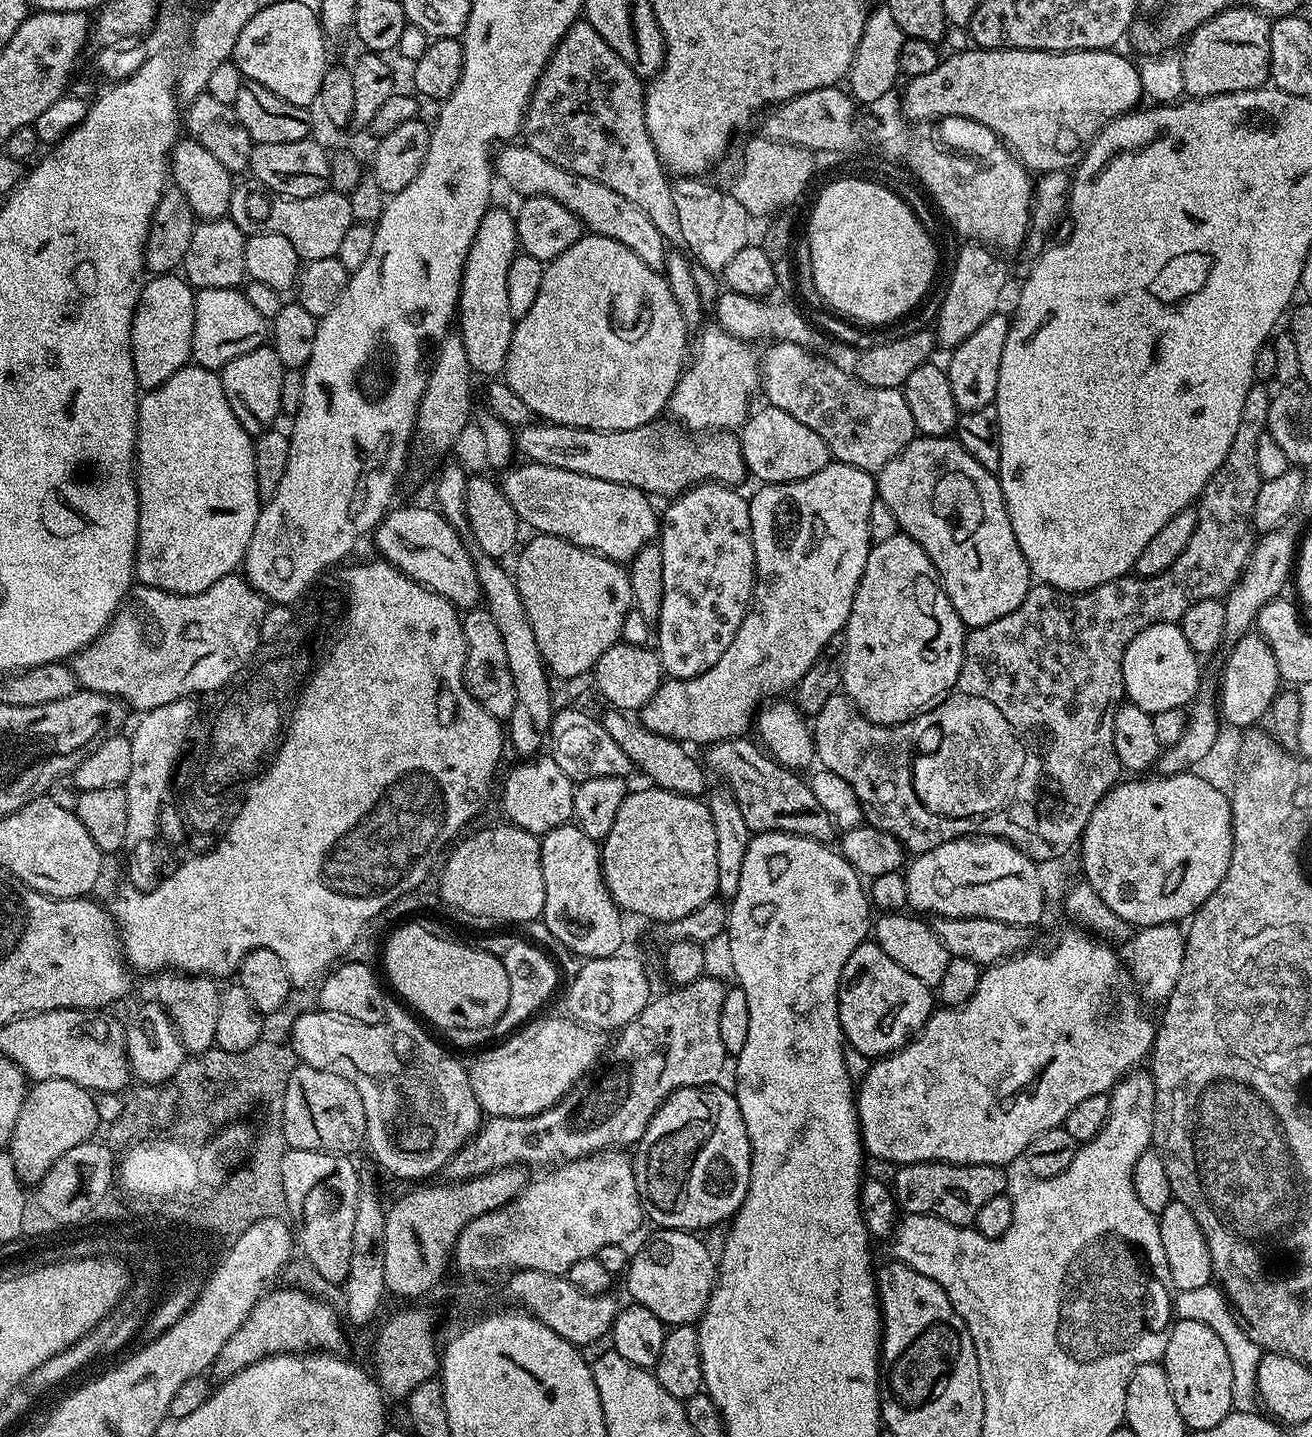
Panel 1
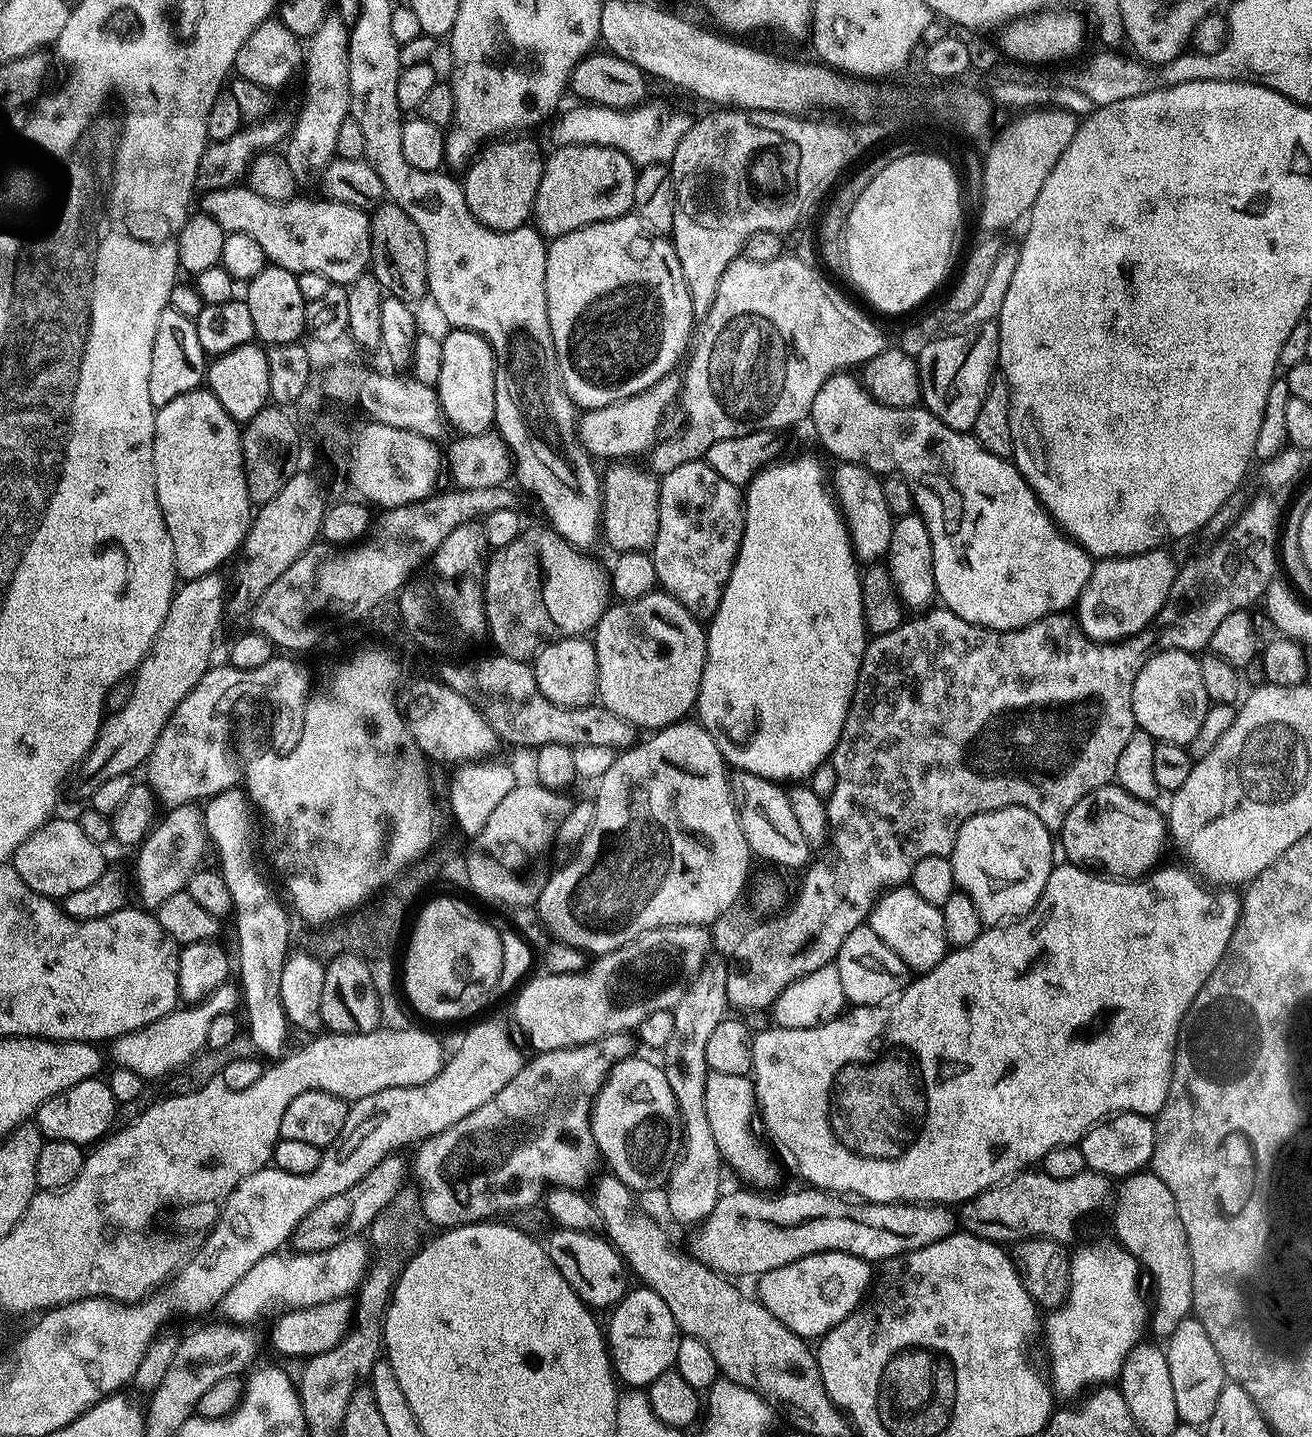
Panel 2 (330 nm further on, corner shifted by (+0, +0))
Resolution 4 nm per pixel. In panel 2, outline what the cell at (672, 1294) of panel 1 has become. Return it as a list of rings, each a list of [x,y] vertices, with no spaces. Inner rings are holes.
[[[810,1254],[806,1258],[798,1258],[798,1262],[790,1262],[790,1266],[778,1266],[778,1270],[762,1274],[755,1281],[755,1295],[761,1306],[770,1310],[782,1326],[805,1338],[819,1338],[860,1307],[874,1283],[872,1268],[869,1261],[854,1254]]]

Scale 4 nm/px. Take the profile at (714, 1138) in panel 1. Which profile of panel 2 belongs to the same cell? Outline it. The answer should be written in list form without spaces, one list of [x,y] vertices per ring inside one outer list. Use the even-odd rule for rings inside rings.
[[[635,1054],[619,1060],[608,1071],[604,1084],[597,1090],[590,1107],[592,1137],[596,1151],[608,1163],[607,1171],[617,1176],[624,1185],[637,1193],[643,1194],[647,1188],[656,1188],[665,1183],[666,1173],[671,1169],[680,1147],[680,1111],[666,1082],[666,1074],[659,1063],[651,1064],[648,1060],[639,1060]]]

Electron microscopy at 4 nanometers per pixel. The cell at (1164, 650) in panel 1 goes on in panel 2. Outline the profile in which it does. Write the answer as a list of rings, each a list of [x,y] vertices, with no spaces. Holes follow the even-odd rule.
[[[1175,648],[1154,654],[1138,670],[1138,678],[1134,678],[1134,718],[1137,729],[1150,734],[1152,739],[1162,744],[1182,744],[1187,746],[1194,734],[1198,734],[1202,726],[1202,718],[1206,718],[1210,707],[1210,701],[1206,694],[1206,686],[1202,683],[1202,670],[1200,661],[1193,653],[1183,652]]]

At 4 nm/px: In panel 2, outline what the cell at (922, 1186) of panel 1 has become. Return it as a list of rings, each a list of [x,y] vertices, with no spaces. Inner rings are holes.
[[[804,1186],[801,1189],[801,1192],[784,1192],[781,1196],[768,1196],[772,1194],[765,1194],[760,1190],[744,1190],[748,1192],[725,1191],[721,1195],[720,1201],[714,1206],[712,1213],[708,1215],[707,1219],[699,1227],[698,1232],[700,1234],[696,1238],[696,1249],[694,1249],[696,1259],[701,1260],[708,1268],[714,1268],[717,1272],[729,1278],[737,1278],[736,1276],[758,1278],[770,1270],[778,1270],[778,1266],[790,1266],[790,1262],[798,1262],[798,1258],[806,1258],[810,1254],[818,1254],[819,1252],[845,1252],[846,1254],[854,1254],[858,1258],[869,1262],[883,1262],[907,1252],[922,1250],[922,1246],[930,1246],[934,1242],[952,1235],[954,1231],[953,1213],[951,1216],[948,1213],[951,1211],[944,1206],[929,1206],[926,1204],[869,1204],[867,1202],[853,1202],[851,1199],[841,1198],[839,1195],[831,1192],[822,1192],[819,1188],[811,1186]]]

